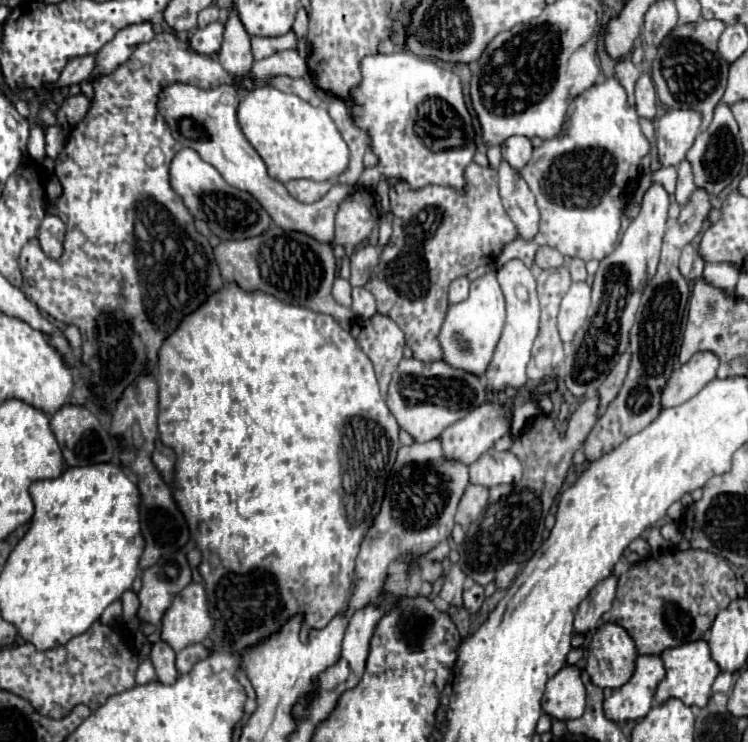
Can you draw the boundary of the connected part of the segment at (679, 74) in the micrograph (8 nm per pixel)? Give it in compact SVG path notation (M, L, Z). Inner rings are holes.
M698 20L696 24L682 24L660 44L656 60L652 62L652 80L660 102L672 110L696 110L702 116L700 130L708 128L712 112L726 90L728 62L718 54L718 38L726 24L720 20Z

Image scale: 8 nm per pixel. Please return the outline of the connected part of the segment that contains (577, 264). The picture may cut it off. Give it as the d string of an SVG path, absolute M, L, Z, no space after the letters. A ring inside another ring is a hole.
M572 260L568 264L568 270L570 270L570 276L574 282L580 282L580 280L586 280L586 268L584 268L584 262L582 260Z

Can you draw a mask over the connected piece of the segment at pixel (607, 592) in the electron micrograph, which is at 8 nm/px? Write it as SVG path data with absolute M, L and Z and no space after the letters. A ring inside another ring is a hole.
M616 576L602 580L580 604L574 618L574 634L588 634L596 628L596 622L612 608L616 594Z

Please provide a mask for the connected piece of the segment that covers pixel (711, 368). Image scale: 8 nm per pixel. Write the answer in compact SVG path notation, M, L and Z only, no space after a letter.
M696 352L686 364L672 372L662 390L662 408L678 406L696 396L710 380L716 378L718 360L712 352Z

